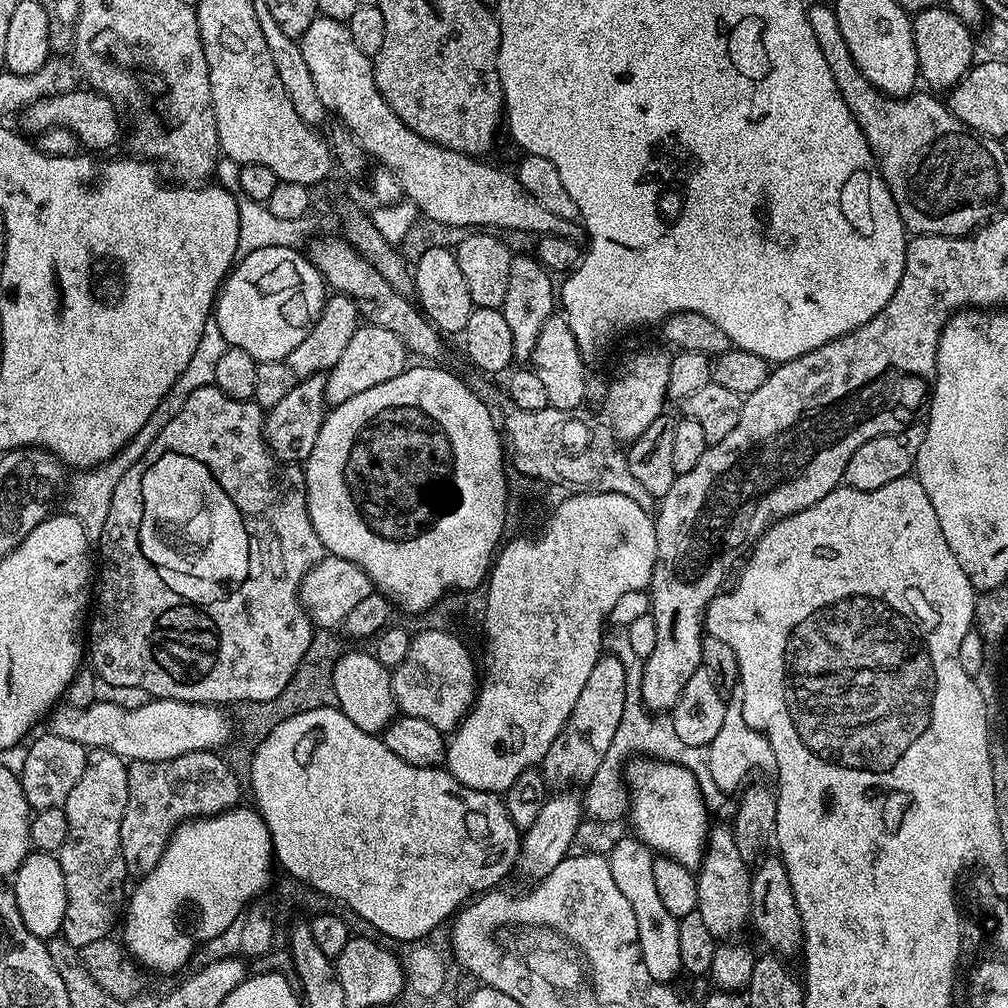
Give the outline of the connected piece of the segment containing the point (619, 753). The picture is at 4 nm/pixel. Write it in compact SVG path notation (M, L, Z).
M611 627L605 633L602 644L609 655L616 656L622 662L626 670L627 698L622 710L622 719L618 722L617 733L614 734L614 739L609 749L606 750L602 766L598 766L594 778L587 781L585 785L586 792L582 794L582 810L585 817L592 821L614 822L623 819L629 813L630 794L624 777L622 759L628 757L631 759L633 756L649 756L683 766L695 774L709 811L716 812L724 807L728 798L725 793L718 790L714 778L710 775L707 748L687 746L682 738L679 738L671 717L653 716L643 704L641 698L643 659L634 654L634 650L631 649L627 628Z

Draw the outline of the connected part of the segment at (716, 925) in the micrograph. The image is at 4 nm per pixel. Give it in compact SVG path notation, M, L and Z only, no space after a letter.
M713 827L708 833L708 844L704 848L704 860L696 872L696 885L698 886L698 906L696 911L702 914L702 922L706 922L710 934L716 936L717 941L728 942L739 934L743 928L747 929L750 924L752 911L750 910L750 882L752 874L750 866L742 858L738 846L734 843L734 834L731 827Z

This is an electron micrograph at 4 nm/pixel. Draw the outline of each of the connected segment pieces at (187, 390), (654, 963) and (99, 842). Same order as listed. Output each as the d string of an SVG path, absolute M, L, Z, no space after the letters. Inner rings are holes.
M209 318L202 330L202 338L198 338L198 346L190 357L190 363L186 365L186 370L182 370L182 374L178 374L178 382L174 382L174 386L170 386L166 398L162 398L162 402L158 402L158 407L143 424L142 430L138 430L138 434L134 434L134 438L130 438L130 442L126 442L126 446L121 452L114 454L97 468L77 471L73 475L76 477L73 480L71 477L67 481L67 511L74 518L78 518L78 522L82 522L82 530L86 530L89 545L99 545L102 538L102 526L106 526L106 514L110 514L110 498L114 498L114 490L118 487L118 482L122 482L122 474L126 474L126 470L130 470L130 466L134 462L138 462L138 458L142 458L142 454L146 454L146 450L150 450L154 438L158 438L158 434L162 434L166 422L170 422L170 418L174 418L174 414L178 414L178 410L182 410L182 402L186 402L186 398L190 394L194 394L194 390L202 390L202 386L215 384L214 366L218 366L218 361L222 359L222 354L229 346L226 338L222 338L222 330L218 330L216 319Z
M627 834L621 838L606 855L610 866L610 875L618 890L622 890L626 902L630 902L630 910L634 910L634 918L638 922L638 946L642 950L642 962L646 962L646 970L660 984L668 984L676 975L681 975L682 953L678 951L679 919L670 910L666 910L662 898L658 895L654 883L654 866L652 849L640 841L635 834Z
M105 748L89 751L88 761L82 770L82 778L74 782L74 790L62 806L66 814L68 829L66 842L60 847L58 859L62 866L62 878L66 882L66 918L62 929L62 938L80 949L99 939L113 935L112 927L117 927L122 916L122 905L126 900L124 880L129 879L128 867L122 858L122 814L126 814L128 805L128 764L118 754Z

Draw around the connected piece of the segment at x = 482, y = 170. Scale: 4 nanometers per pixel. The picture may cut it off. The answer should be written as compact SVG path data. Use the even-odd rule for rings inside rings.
M317 15L314 22L310 22L308 29L304 31L303 36L298 41L300 49L302 50L302 58L306 58L306 66L310 69L310 78L314 78L314 87L317 88L318 94L322 98L325 109L329 113L332 112L339 123L345 124L352 133L354 138L360 144L361 148L368 153L369 157L377 165L383 166L392 172L396 176L396 181L400 184L401 193L410 201L414 202L417 213L421 217L424 216L428 220L433 220L436 224L445 224L448 228L468 228L464 230L500 230L496 228L505 228L508 232L533 232L533 237L539 238L542 236L561 236L562 238L570 238L576 240L581 235L582 228L576 220L567 220L566 218L558 218L558 214L552 213L550 210L546 210L546 206L542 206L542 202L538 202L538 198L534 198L534 194L530 194L522 186L520 179L516 177L511 171L507 172L504 168L495 168L492 164L483 164L483 159L475 156L468 156L464 152L455 152L449 148L443 148L441 144L435 144L433 140L427 140L422 138L414 130L410 130L410 126L406 126L402 122L402 118L398 118L398 114L394 114L394 110L390 110L390 106L382 98L382 94L378 90L376 85L376 73L374 71L373 61L366 54L362 54L362 50L358 50L357 44L354 42L354 38L350 38L350 30L347 23L343 20L332 20L329 16Z

